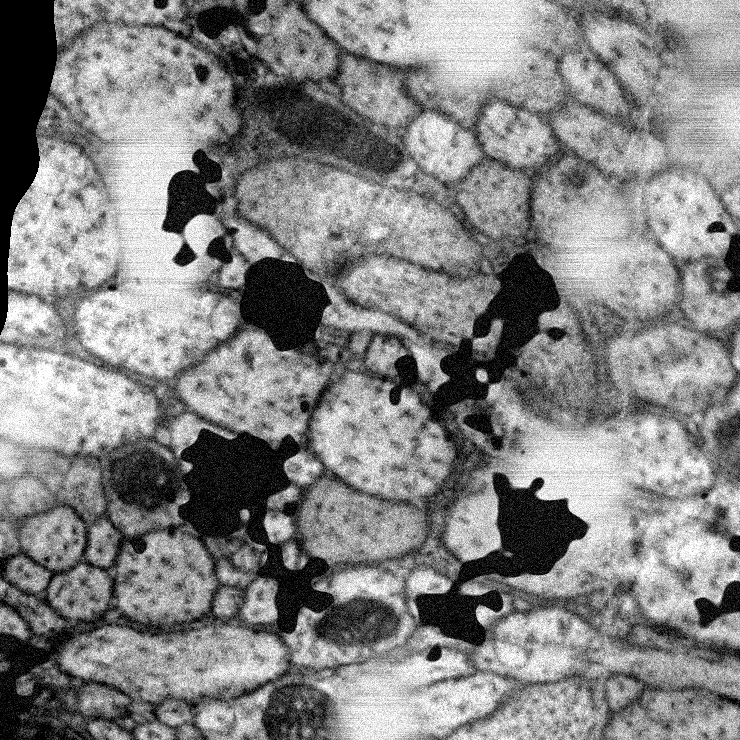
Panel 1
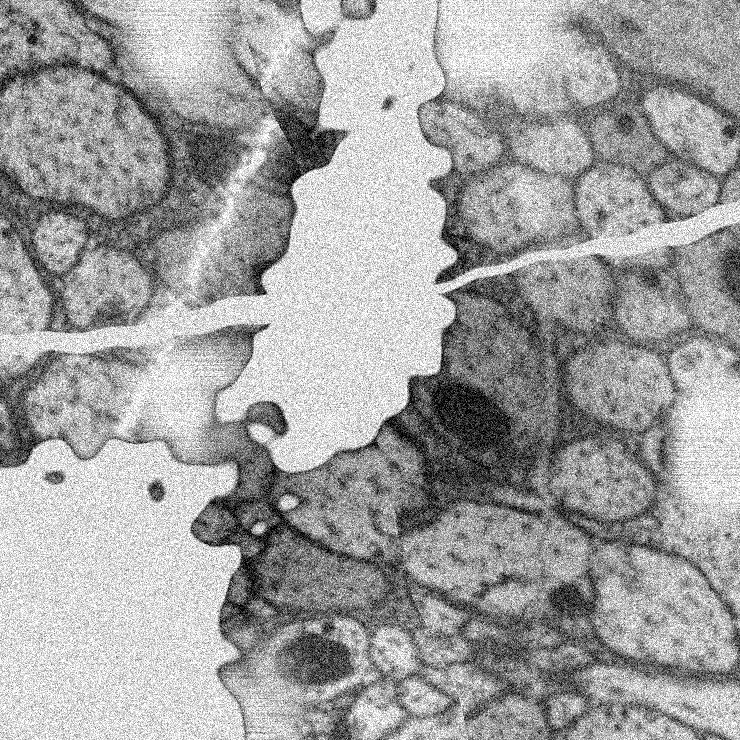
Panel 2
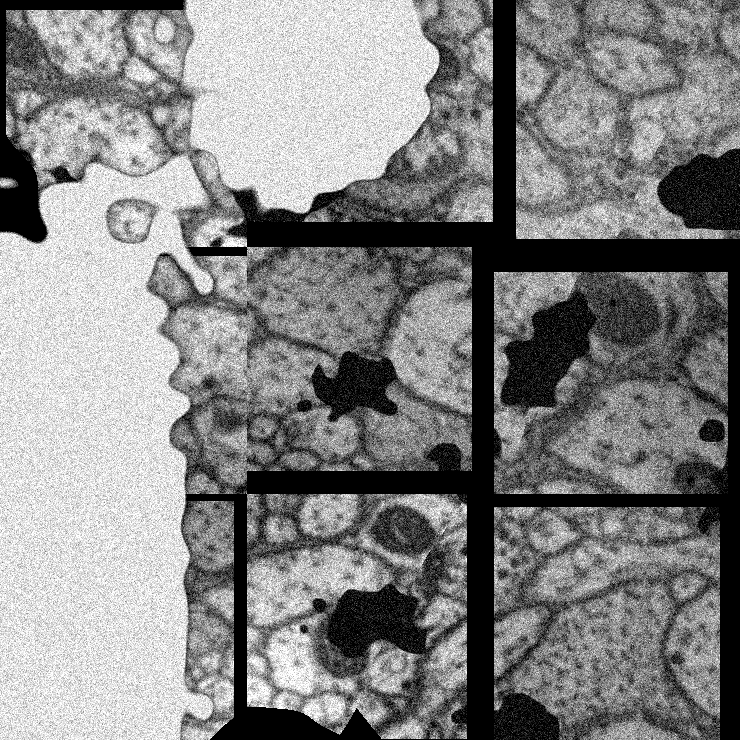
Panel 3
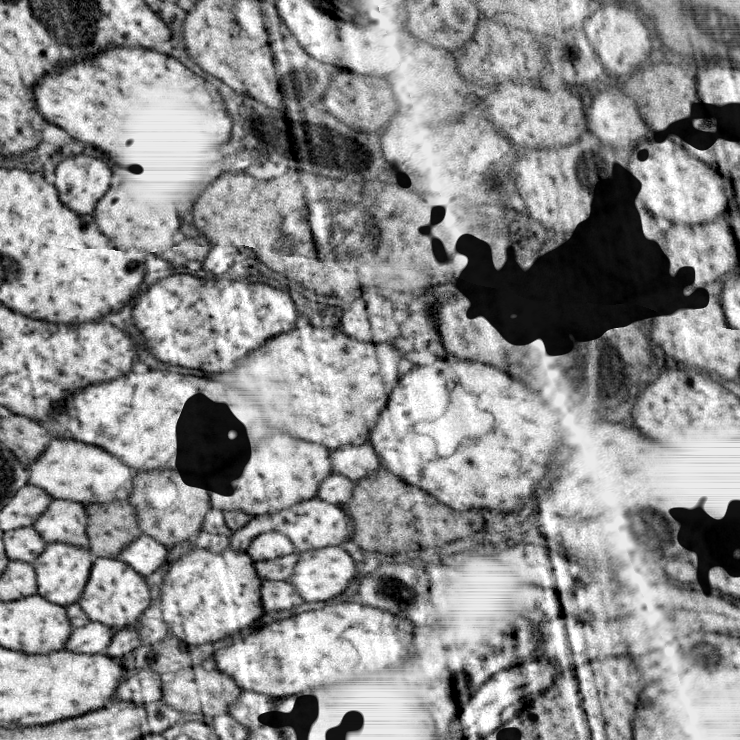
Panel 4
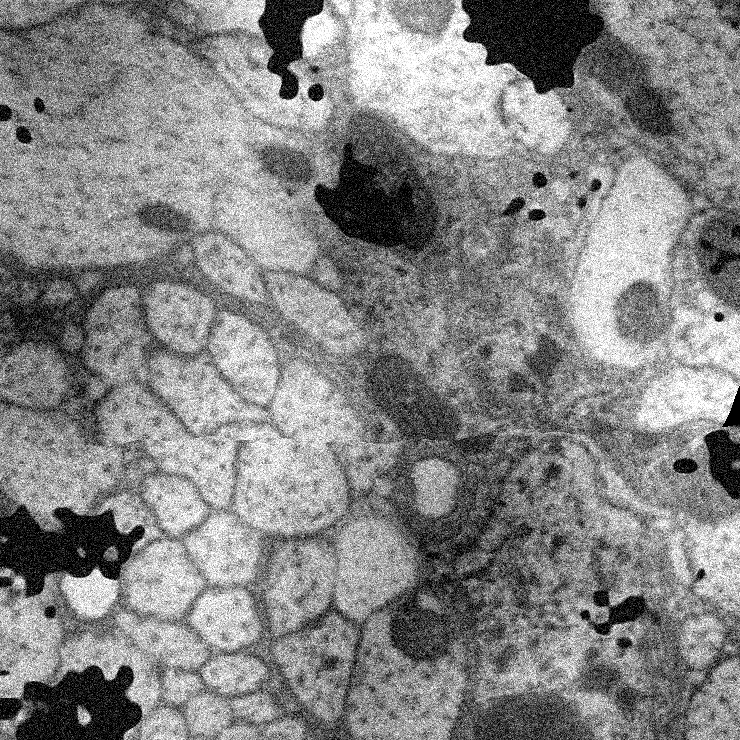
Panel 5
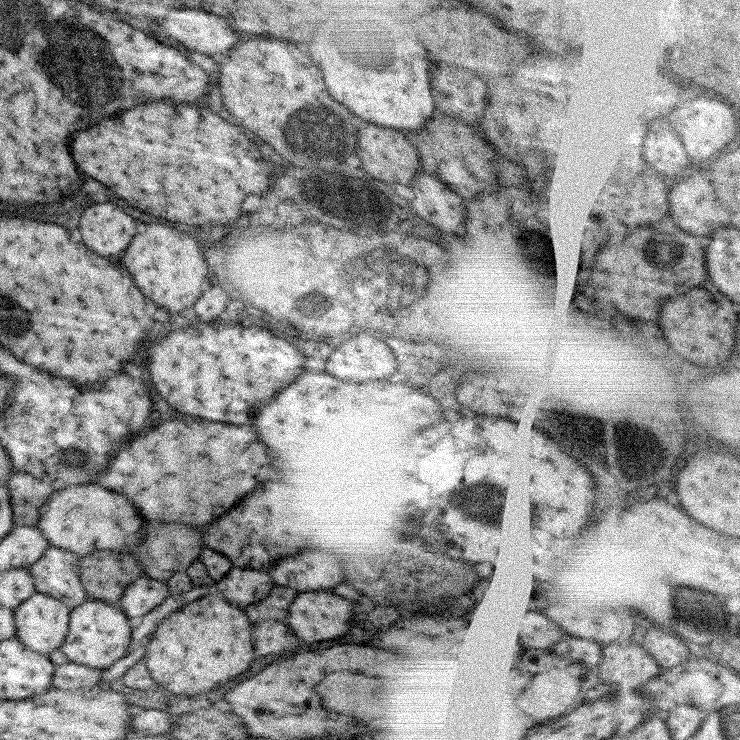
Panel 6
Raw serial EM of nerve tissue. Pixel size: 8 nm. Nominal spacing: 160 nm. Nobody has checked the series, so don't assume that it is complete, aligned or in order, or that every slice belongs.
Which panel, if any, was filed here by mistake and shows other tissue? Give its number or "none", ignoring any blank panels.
5

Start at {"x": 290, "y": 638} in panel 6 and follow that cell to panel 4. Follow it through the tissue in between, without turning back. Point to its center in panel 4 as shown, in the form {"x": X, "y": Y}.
{"x": 276, "y": 596}

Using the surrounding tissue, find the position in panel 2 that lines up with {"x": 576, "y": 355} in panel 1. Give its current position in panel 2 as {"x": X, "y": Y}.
{"x": 496, "y": 358}

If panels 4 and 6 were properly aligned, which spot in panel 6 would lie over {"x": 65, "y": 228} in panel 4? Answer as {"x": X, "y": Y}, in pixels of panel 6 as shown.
{"x": 91, "y": 273}

